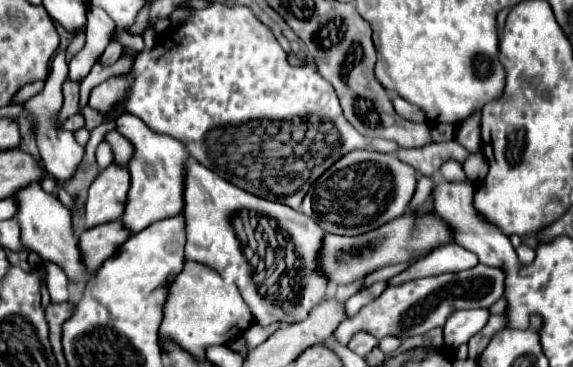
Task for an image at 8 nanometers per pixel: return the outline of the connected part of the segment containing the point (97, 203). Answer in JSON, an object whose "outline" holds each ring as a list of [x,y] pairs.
{"outline":[[[109,165],[103,169],[89,187],[89,201],[85,203],[85,229],[117,221],[121,217],[121,209],[125,207],[127,189],[127,167]]]}

